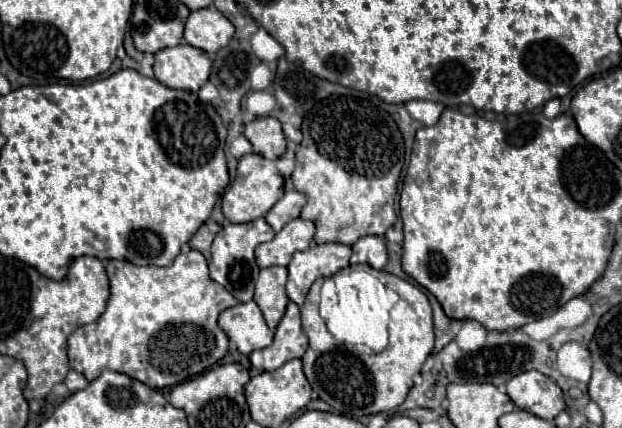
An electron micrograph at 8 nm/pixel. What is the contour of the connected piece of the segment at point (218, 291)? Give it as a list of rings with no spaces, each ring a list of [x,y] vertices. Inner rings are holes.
[[[198,250],[180,252],[176,256],[176,260],[164,268],[160,268],[160,266],[134,266],[126,260],[110,260],[106,266],[106,274],[110,278],[110,300],[108,300],[104,314],[94,324],[80,326],[68,338],[70,368],[80,372],[86,380],[98,378],[102,374],[102,370],[108,368],[108,370],[124,372],[130,378],[140,380],[150,388],[162,390],[166,386],[174,386],[178,382],[184,382],[190,376],[204,372],[206,368],[214,366],[220,358],[226,356],[228,336],[216,324],[216,320],[218,320],[218,314],[222,310],[236,306],[238,300],[230,292],[226,292],[224,286],[220,286],[218,282],[214,282],[208,276],[206,258]],[[184,326],[194,326],[192,334],[188,330],[184,330]]]

